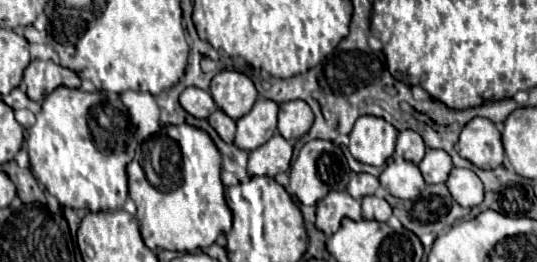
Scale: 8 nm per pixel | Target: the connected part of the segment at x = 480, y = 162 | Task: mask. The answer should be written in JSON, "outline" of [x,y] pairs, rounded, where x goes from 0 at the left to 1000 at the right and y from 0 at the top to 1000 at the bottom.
{"outline":[[[881,450],[858,504],[851,573],[888,641],[926,641],[937,626],[933,511],[907,450]]]}

